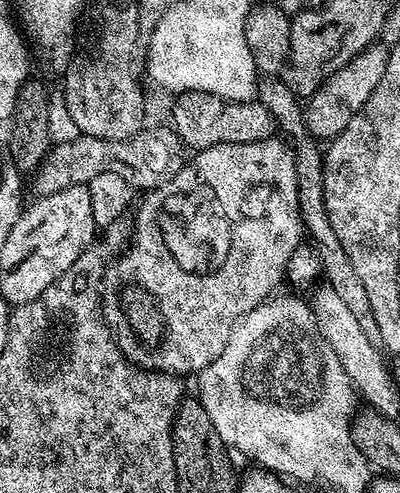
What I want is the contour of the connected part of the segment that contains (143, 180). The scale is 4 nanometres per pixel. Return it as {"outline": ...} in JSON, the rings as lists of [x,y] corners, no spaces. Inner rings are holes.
{"outline":[[[143,127],[132,138],[123,140],[105,140],[79,134],[71,141],[55,144],[44,162],[32,173],[35,197],[56,194],[60,190],[68,190],[68,186],[90,185],[92,178],[100,174],[120,174],[124,182],[128,182],[135,190],[150,190],[162,183],[183,163],[184,145],[173,127]],[[142,188],[142,189],[141,189]]]}

